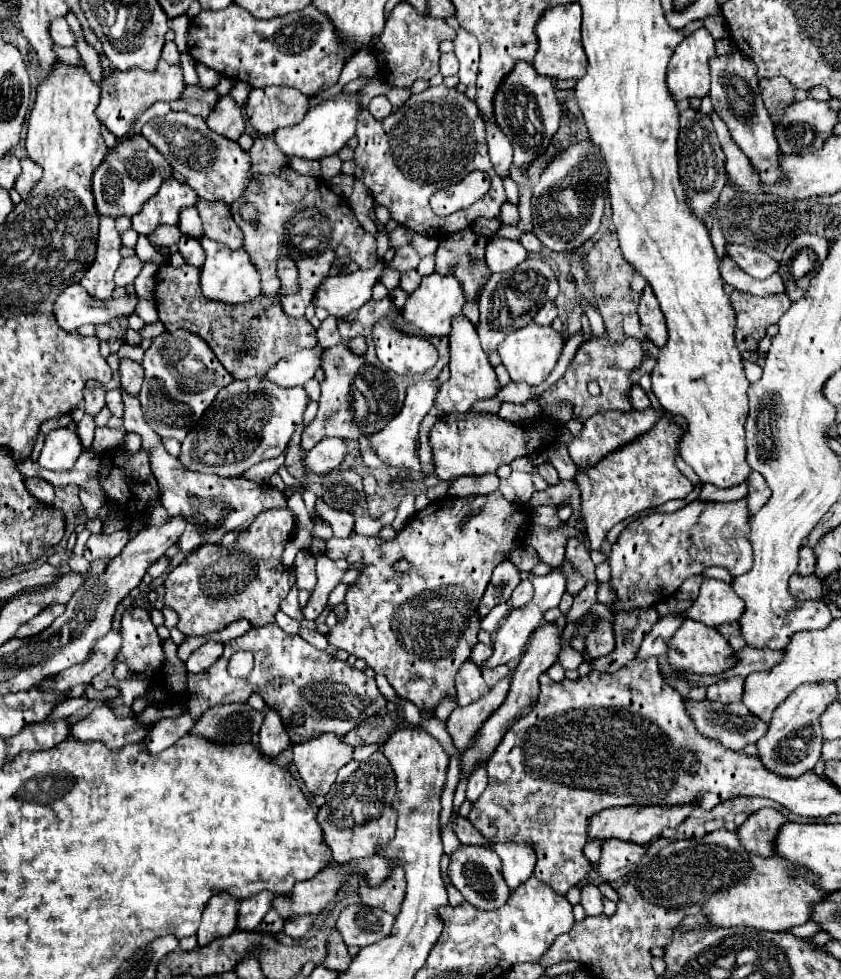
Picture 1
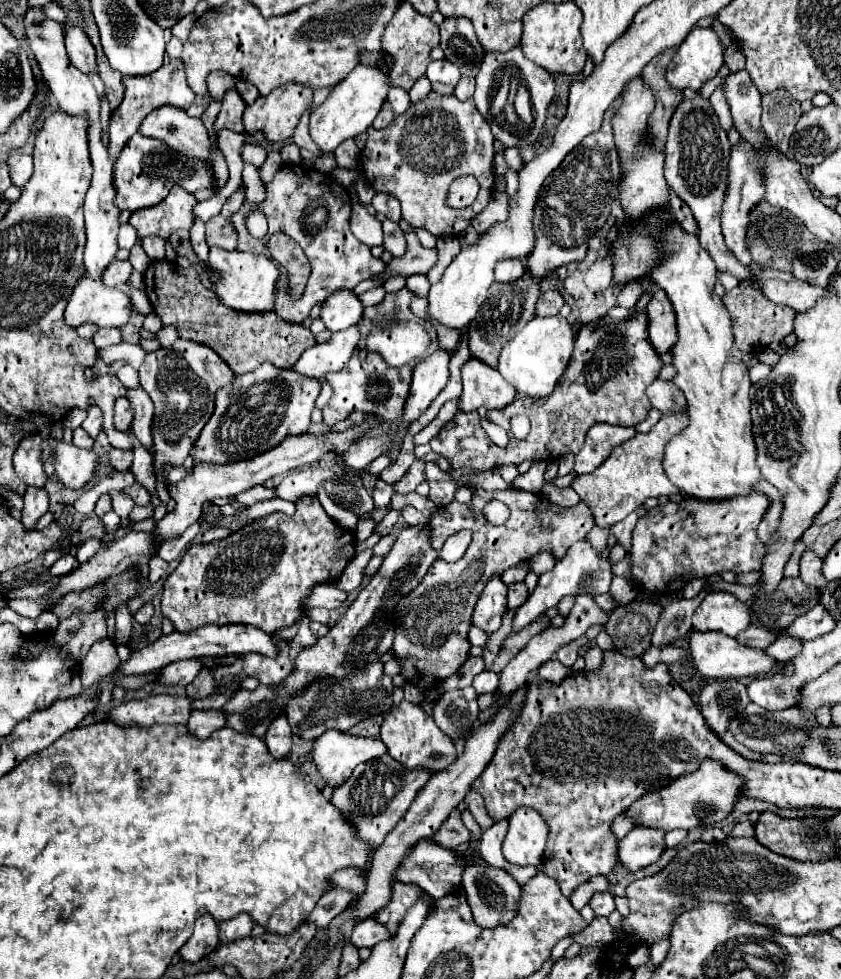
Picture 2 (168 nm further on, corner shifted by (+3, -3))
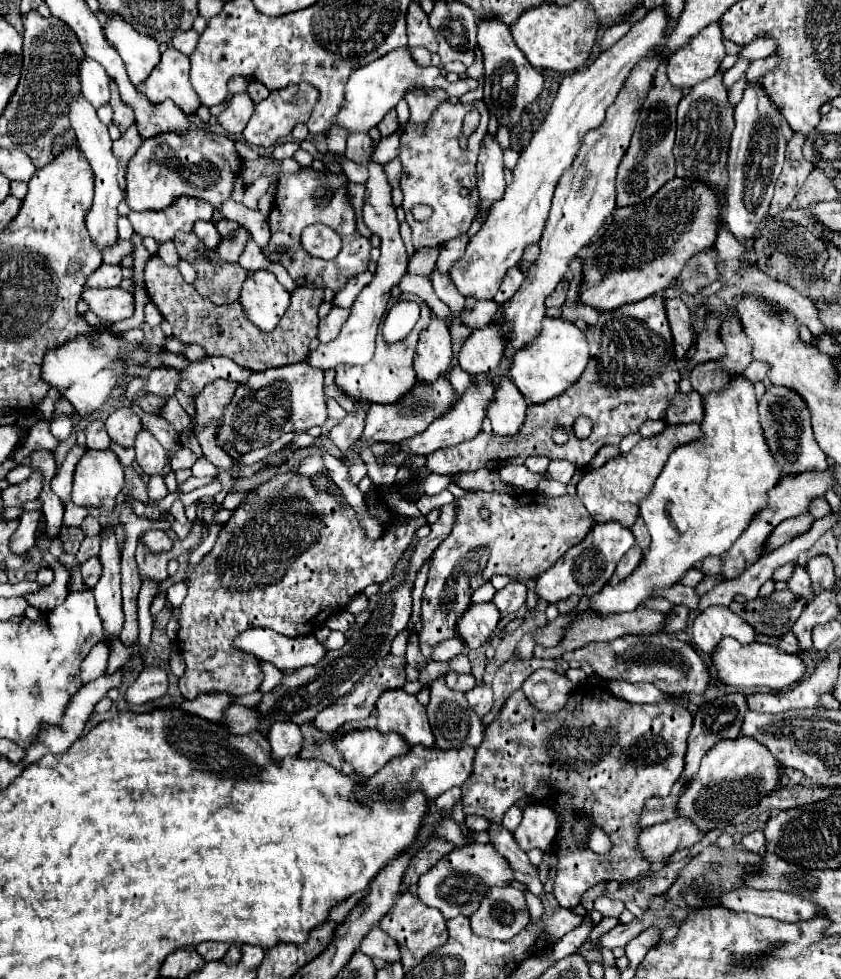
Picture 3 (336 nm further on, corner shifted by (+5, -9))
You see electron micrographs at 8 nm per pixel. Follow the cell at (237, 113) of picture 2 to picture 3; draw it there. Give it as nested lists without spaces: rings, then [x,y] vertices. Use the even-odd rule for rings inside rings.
[[[239,93],[231,97],[229,107],[219,115],[219,125],[233,135],[241,135],[249,117],[253,115],[255,103],[251,101],[251,97],[247,93]]]

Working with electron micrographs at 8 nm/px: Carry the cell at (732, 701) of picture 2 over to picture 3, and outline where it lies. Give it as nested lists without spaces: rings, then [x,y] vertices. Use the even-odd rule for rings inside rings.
[[[731,693],[731,695],[723,695],[717,697],[713,701],[705,701],[703,705],[699,705],[695,719],[693,719],[693,729],[689,733],[687,739],[687,755],[685,755],[685,769],[681,773],[681,783],[685,785],[687,781],[691,781],[691,777],[697,773],[701,759],[705,757],[705,753],[717,745],[723,739],[735,739],[741,733],[741,725],[743,725],[743,715],[747,711],[747,703],[745,697],[741,693]]]

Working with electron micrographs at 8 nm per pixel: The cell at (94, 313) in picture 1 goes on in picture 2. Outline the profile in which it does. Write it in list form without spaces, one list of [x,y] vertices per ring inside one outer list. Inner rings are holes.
[[[81,277],[69,297],[65,323],[73,329],[83,323],[93,323],[97,327],[123,327],[129,321],[129,315],[131,303],[123,291]]]

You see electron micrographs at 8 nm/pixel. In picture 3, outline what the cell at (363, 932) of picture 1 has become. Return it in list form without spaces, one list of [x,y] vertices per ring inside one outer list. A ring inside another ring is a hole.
[[[373,927],[367,937],[361,941],[359,951],[363,951],[369,957],[379,957],[385,959],[387,963],[395,963],[401,959],[399,953],[399,945],[397,941],[393,941],[393,937],[389,937],[385,931],[381,931],[379,927]]]

